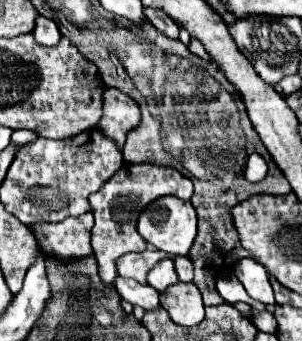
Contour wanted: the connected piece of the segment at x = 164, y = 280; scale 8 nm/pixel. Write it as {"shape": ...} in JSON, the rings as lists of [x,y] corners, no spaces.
{"shape":[[[172,258],[160,260],[160,262],[148,272],[148,284],[150,284],[152,288],[156,288],[158,292],[164,292],[170,284],[176,284],[176,282],[178,282],[178,276],[176,276],[176,270],[174,270]]]}

